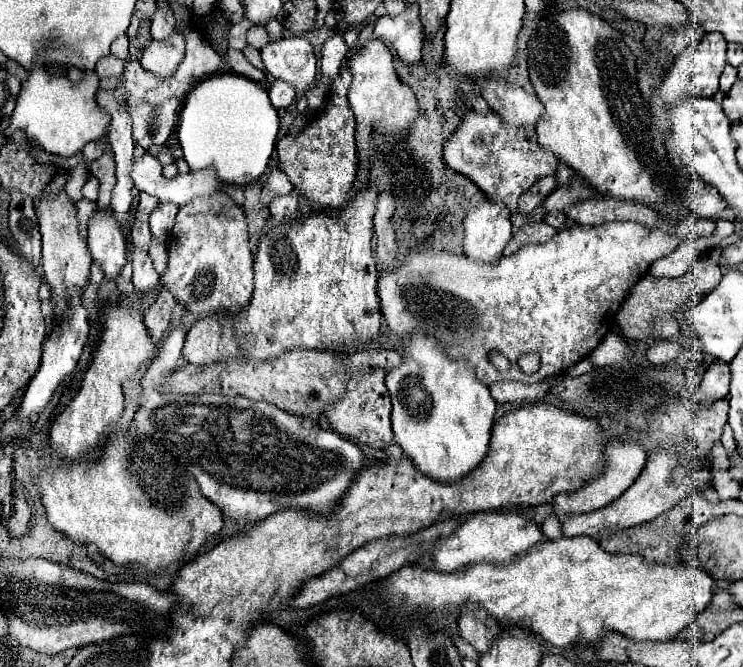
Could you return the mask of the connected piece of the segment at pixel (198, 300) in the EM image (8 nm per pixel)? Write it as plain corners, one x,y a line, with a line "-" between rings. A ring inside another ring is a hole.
225,192
193,198
179,208
167,240
167,254
169,264
161,276
161,284
173,292
177,302
193,312
197,320
245,310
253,294
253,254
249,250
245,212

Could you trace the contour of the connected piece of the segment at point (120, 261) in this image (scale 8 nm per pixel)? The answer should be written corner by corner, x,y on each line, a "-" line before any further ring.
97,210
89,220
87,246
93,254
93,262
101,266
107,280
113,280
121,274
121,268
127,262
125,238
111,210

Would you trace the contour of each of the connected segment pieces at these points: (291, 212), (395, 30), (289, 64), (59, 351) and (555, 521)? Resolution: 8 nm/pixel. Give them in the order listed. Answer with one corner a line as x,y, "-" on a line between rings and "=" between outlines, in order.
287,194
287,196
277,196
271,204
269,204
269,210
271,210
271,216
277,218
277,220
283,220
287,216
295,216
297,210
299,210
299,204
297,204
297,198
=
409,4
405,12
395,18
381,16
375,24
375,36
387,46
395,48
395,54
401,62
415,64
421,60
423,24
417,6
=
301,36
281,38
279,42
269,42
263,50
265,70
275,78
291,84
297,94
305,92
315,84
317,60
311,44
=
75,306
71,310
71,316
67,318
67,322
59,322
59,326
53,328
53,332
47,336
47,340
43,342
43,354
41,354
41,368
37,370
37,374
33,376
33,382
27,384
27,390
23,394
21,406
19,406
19,418
21,420
31,420
35,416
39,416
43,412
43,408
49,404
55,388
59,386
59,382
73,372
75,364
79,362
79,356
83,352
83,346
87,342
89,336
89,318
87,318
87,310
83,306
=
549,514
549,516
547,516
547,520
543,522
541,530
543,530
543,534
545,534
549,540
555,540
555,538
563,536
563,530
561,530
561,522
559,522
559,518
557,518
555,514

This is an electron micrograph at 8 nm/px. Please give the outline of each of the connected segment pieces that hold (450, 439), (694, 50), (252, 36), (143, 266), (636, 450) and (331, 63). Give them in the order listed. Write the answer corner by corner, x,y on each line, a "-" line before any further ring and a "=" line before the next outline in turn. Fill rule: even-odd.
413,334
403,340
403,364
387,374
385,384
393,400
391,426
393,440
403,448
409,460
431,480
453,482
461,480
473,468
481,464
489,450
491,428
495,420
495,400
489,388
477,380
473,368
465,360
451,360
445,352
445,346
439,344
433,336
=
705,34
705,38
687,48
683,54
679,54
673,62
673,66
667,70
665,78
659,84
659,94
665,104
679,104
683,98
711,98
713,94
719,92
719,76
726,65
727,42
721,38
721,34
=
253,26
253,28
249,28
249,32
247,32
247,44
249,44
249,46
261,50
267,42
269,42
269,38
267,38
267,32
265,32
263,26
=
133,248
131,254
131,264
133,264
133,284
139,294
149,294
157,292
161,288
159,284
159,274
153,268
153,262
147,252
=
609,442
605,448
607,454
607,466
605,472
599,474
595,480
591,480
587,486
571,492
571,494
559,494
553,498
553,508
555,512
561,512
559,516
571,516
571,514
583,514
583,512
593,512
599,510
613,500
617,500
641,474
645,462
647,462
647,452
641,446
635,444
625,444
625,442
=
335,34
321,46
321,86
329,88
347,58
347,44
343,36

